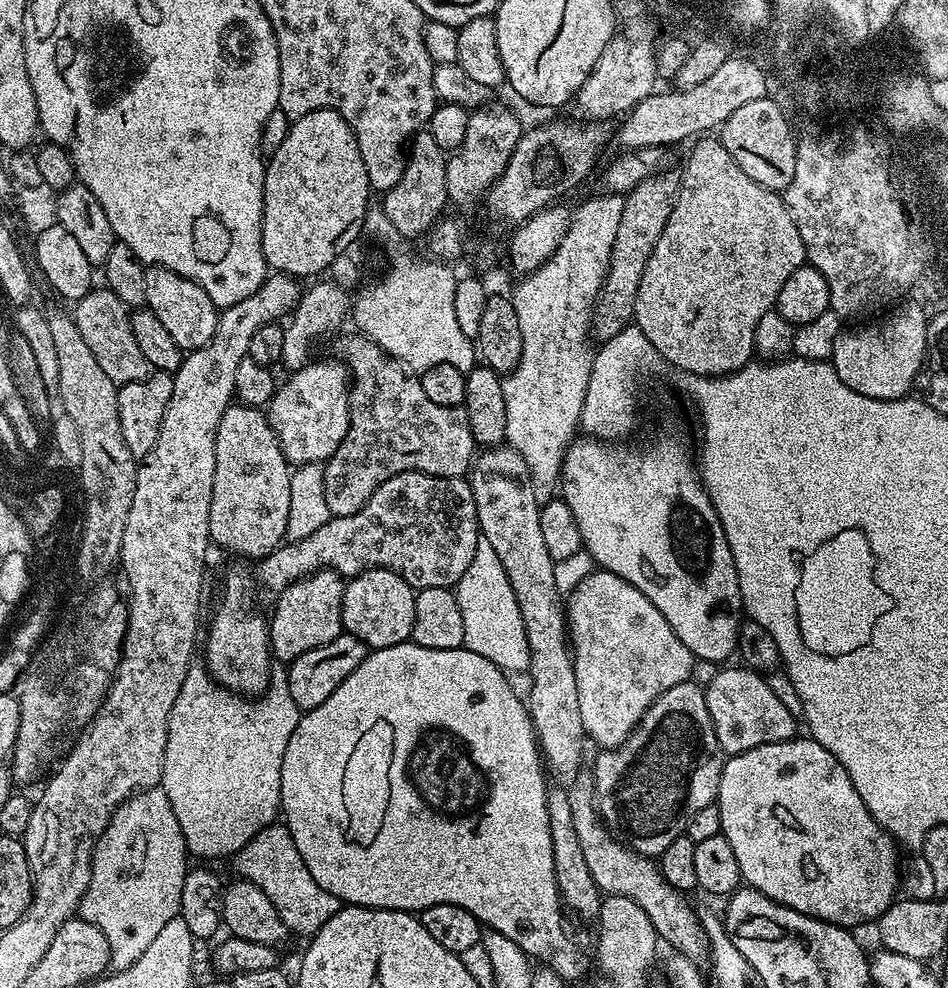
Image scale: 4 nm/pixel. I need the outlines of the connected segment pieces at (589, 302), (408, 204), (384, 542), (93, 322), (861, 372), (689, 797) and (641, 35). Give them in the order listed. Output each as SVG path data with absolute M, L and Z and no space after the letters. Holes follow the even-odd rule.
M599 195L577 206L576 213L571 213L566 234L551 258L538 266L538 270L517 279L520 281L516 289L510 292L512 305L518 313L518 326L522 329L522 358L518 358L518 366L514 366L514 370L503 377L502 394L506 398L504 439L507 447L522 454L522 462L526 462L526 470L532 479L534 498L542 506L557 495L564 456L568 453L569 444L578 436L582 402L586 402L586 386L590 382L594 355L594 344L590 339L592 308L596 305L600 287L606 278L610 250L618 235L618 222L622 219L624 196Z
M421 130L412 137L406 148L406 163L402 178L398 178L398 186L383 193L382 207L386 218L390 218L390 226L394 226L396 236L423 237L436 221L445 215L444 207L449 207L450 201L446 190L446 166L448 156L430 138L426 130Z
M403 472L386 482L382 482L378 486L378 490L374 490L374 494L370 494L370 502L366 502L366 506L362 506L362 510L358 510L354 514L346 514L345 516L333 516L332 519L326 522L326 526L321 526L320 529L314 530L314 534L310 534L310 538L302 538L301 540L281 544L275 552L263 557L259 561L260 569L255 569L254 576L258 581L259 587L261 584L266 591L272 592L271 594L279 594L282 590L286 590L286 586L306 578L312 572L320 571L321 568L331 568L333 572L337 572L339 576L345 578L357 576L358 573L365 572L371 568L389 568L394 574L401 576L411 588L417 590L421 588L455 589L456 583L462 578L462 574L466 574L466 569L474 558L474 550L478 550L478 542L481 538L480 523L478 522L476 507L474 506L472 486L464 476L431 476L425 472Z
M93 286L82 299L75 301L74 308L78 331L82 334L86 346L90 346L98 366L102 366L106 378L119 386L145 380L150 375L146 357L142 355L142 350L134 338L134 330L130 330L130 310L122 302L122 298L118 298L118 294L114 294L106 286Z
M897 303L873 324L860 322L857 328L845 327L834 338L834 350L830 361L832 369L842 378L850 390L866 394L866 398L879 400L903 400L913 391L920 369L924 367L926 354L926 330L930 319L928 312L920 310L920 304Z
M687 679L678 686L670 686L666 694L648 707L635 730L620 747L605 748L595 753L596 765L590 768L596 791L596 808L604 827L613 836L622 837L629 848L649 858L658 858L662 850L666 850L666 846L683 833L690 814L702 810L702 806L713 804L720 789L726 757L718 746L714 722L710 722L710 710L706 710L704 688L692 683Z
M636 29L634 32L623 36L617 35L602 50L602 58L594 66L592 73L582 82L576 92L574 105L575 115L581 121L603 120L609 121L610 116L623 117L642 98L652 95L657 87L658 73L656 71L656 53L658 46L654 33L648 30ZM656 84L656 85L655 85Z

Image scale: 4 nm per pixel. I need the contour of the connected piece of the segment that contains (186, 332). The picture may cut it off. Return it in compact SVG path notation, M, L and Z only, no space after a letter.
M155 266L144 269L146 278L146 306L166 326L166 331L182 350L191 350L206 346L210 338L214 338L214 330L218 319L218 309L214 302L210 302L210 294L198 286L190 278L182 278L174 270L166 270Z

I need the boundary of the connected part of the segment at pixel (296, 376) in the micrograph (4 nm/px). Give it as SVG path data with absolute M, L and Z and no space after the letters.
M335 358L309 362L287 377L289 380L277 387L266 406L266 415L289 465L323 465L342 446L350 426L348 365Z

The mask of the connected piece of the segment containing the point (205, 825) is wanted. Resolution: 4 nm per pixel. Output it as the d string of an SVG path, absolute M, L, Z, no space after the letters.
M194 662L186 670L186 679L182 682L182 690L178 690L178 698L174 698L174 710L170 710L170 722L168 723L168 741L166 742L166 754L164 755L164 769L160 775L160 784L163 787L166 798L170 798L170 806L174 806L174 818L178 818L178 826L184 835L184 841L189 853L193 857L201 856L204 860L216 860L219 856L235 857L242 851L246 842L254 838L263 828L273 823L280 812L280 783L282 782L282 757L286 754L286 746L290 746L290 734L294 734L294 726L298 726L302 715L302 709L290 698L290 686L288 685L288 670L284 666L276 666L272 669L272 677L268 683L268 689L262 696L245 698L237 696L235 692L220 687L208 673L203 663Z

